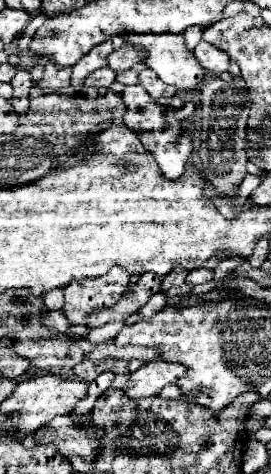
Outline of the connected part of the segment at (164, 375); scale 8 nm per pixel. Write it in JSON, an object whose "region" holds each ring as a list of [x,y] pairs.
{"region":[[[152,360],[144,368],[130,374],[130,380],[122,388],[122,392],[134,400],[146,398],[146,396],[156,396],[166,384],[172,384],[174,380],[182,378],[184,372],[186,372],[186,368],[182,364]]]}

